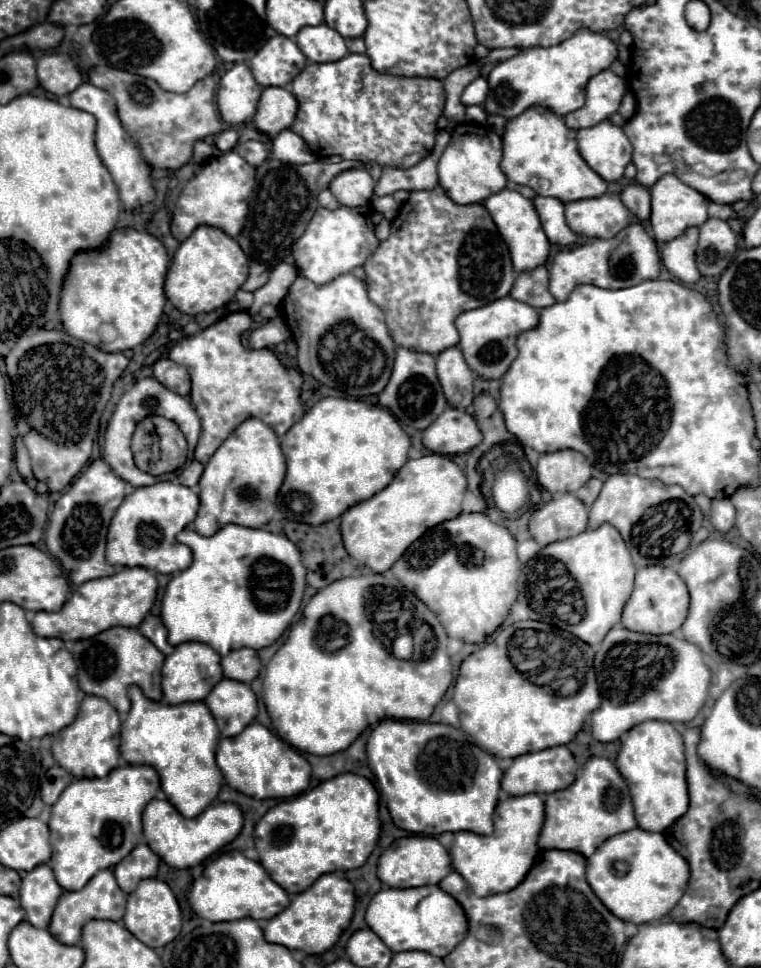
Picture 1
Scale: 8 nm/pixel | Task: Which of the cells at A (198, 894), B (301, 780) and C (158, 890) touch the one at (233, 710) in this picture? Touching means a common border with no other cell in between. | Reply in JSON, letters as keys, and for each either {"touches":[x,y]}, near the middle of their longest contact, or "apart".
{"A":"apart","B":{"touches":[240,731]},"C":"apart"}

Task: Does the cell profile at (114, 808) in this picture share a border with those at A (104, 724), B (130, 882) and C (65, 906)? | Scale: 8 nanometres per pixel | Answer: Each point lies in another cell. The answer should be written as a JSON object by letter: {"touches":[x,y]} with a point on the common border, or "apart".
{"A":{"touches":[98,777]},"B":{"touches":[128,854]},"C":{"touches":[88,881]}}

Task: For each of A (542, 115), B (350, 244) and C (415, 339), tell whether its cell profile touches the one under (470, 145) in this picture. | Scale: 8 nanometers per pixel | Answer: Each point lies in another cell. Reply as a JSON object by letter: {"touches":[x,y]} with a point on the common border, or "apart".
{"A":{"touches":[500,162]},"B":"apart","C":{"touches":[454,201]}}

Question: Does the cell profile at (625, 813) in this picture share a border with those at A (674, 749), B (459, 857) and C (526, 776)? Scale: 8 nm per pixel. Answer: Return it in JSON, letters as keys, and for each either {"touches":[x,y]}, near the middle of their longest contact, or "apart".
{"A":{"touches":[630,798]},"B":{"touches":[543,822]},"C":{"touches":[566,787]}}

